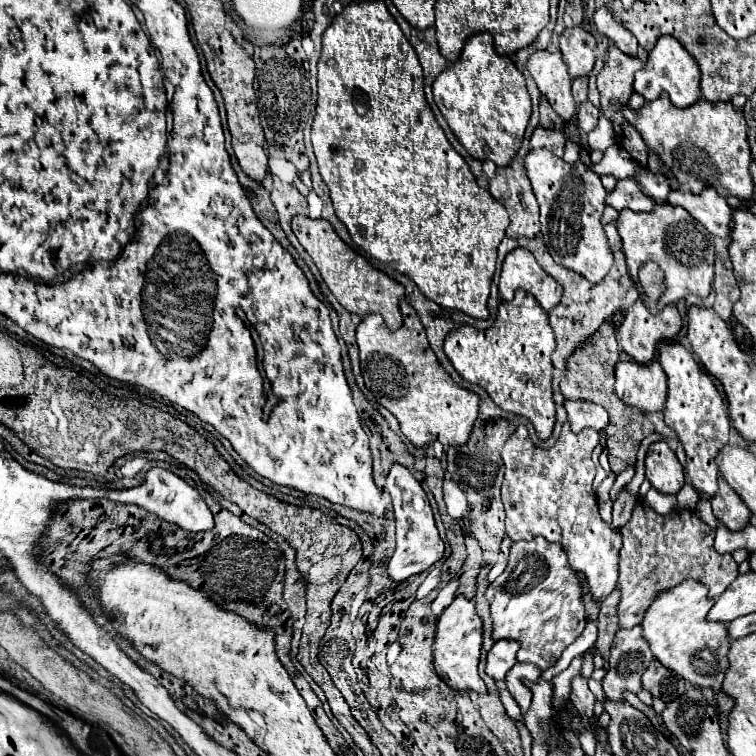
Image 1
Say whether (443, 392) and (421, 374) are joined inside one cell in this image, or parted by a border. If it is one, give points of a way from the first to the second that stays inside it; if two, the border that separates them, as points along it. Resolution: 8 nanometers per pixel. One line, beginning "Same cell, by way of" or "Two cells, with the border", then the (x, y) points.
Same cell, by way of (430, 387)

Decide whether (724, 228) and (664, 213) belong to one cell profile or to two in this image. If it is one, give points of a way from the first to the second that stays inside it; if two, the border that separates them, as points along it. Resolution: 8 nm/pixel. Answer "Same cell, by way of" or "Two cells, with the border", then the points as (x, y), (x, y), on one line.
Two cells, with the border (666, 202), (672, 206), (684, 208), (692, 218), (695, 218), (701, 225), (704, 225), (705, 229), (715, 237)

